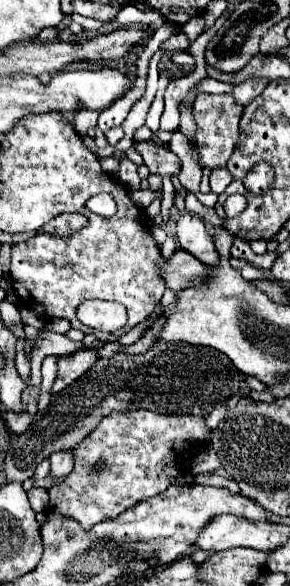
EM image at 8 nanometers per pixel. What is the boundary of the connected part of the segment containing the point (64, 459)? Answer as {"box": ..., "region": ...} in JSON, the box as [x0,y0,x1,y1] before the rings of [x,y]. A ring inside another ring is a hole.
{"box":[49,450,73,480],"region":[[[73,450],[69,452],[55,452],[51,456],[51,472],[49,476],[55,480],[65,480],[73,470]]]}

